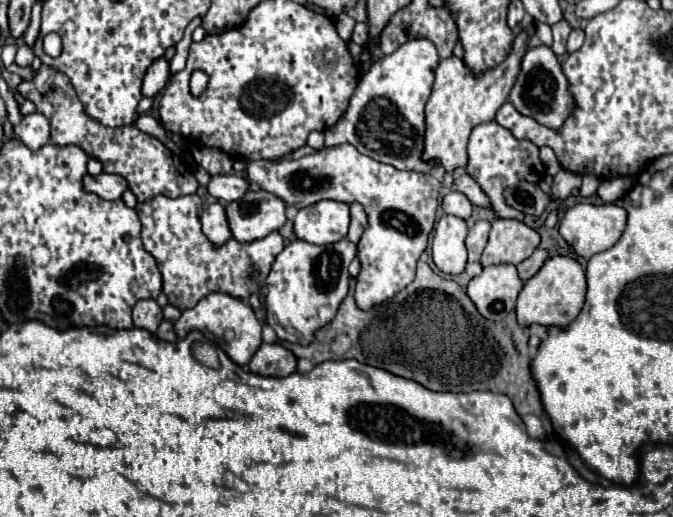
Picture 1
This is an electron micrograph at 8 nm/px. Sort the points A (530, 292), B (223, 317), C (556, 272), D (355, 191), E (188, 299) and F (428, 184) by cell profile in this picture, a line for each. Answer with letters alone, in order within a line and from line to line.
A C
B
D F
E

